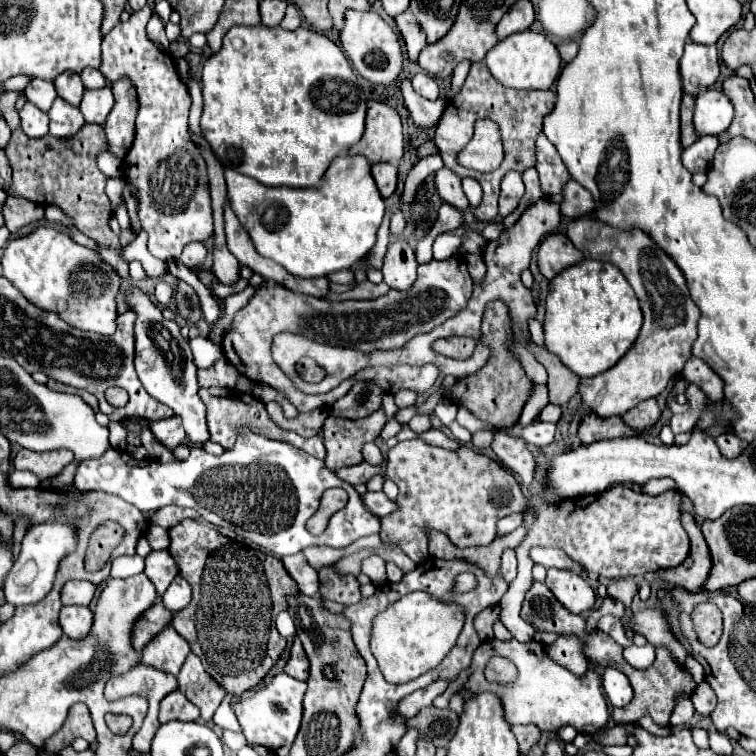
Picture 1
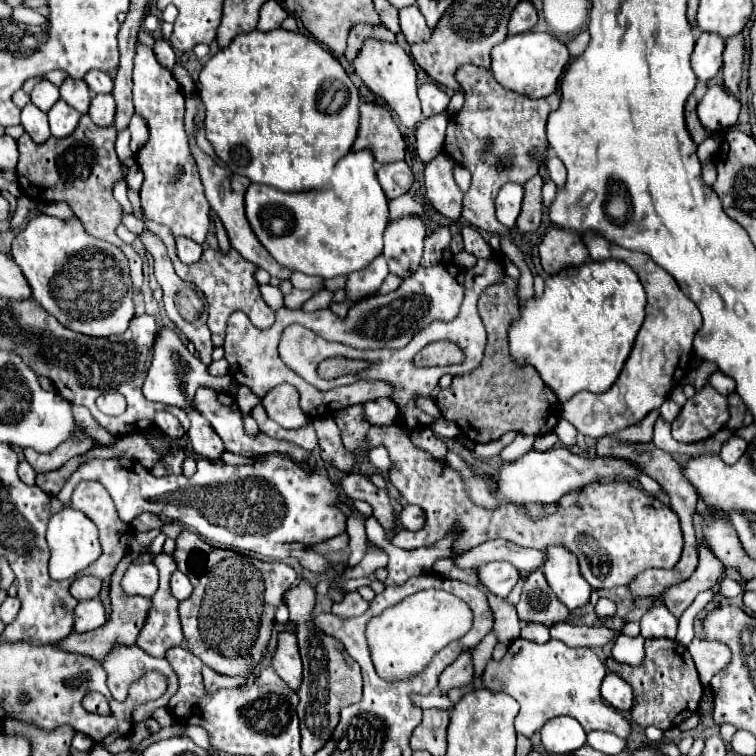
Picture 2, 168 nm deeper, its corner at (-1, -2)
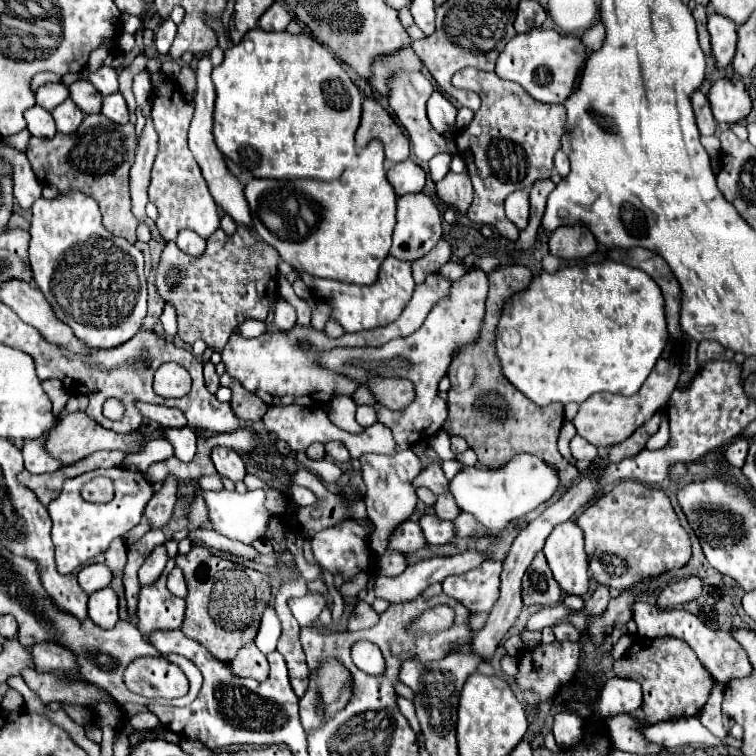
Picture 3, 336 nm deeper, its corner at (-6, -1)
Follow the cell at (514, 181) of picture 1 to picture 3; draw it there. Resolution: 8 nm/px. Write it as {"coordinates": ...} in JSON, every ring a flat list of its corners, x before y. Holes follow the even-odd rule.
{"coordinates":[[515,191,505,201,505,211,511,223,515,223,517,229,525,229,529,223,529,191]]}

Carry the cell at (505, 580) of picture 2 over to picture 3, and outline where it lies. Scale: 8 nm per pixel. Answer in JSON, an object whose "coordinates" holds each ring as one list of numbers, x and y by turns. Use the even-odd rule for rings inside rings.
{"coordinates":[[485,561,477,569,469,569,461,575,451,575,443,581,443,593,461,601,471,615,487,613,499,597,501,561]]}

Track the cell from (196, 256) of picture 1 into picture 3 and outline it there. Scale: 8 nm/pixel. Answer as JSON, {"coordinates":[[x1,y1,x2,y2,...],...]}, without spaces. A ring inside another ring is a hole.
{"coordinates":[[181,229,181,233,175,239,177,247,189,255,201,255,205,251,205,239,199,237,195,231,191,229]]}

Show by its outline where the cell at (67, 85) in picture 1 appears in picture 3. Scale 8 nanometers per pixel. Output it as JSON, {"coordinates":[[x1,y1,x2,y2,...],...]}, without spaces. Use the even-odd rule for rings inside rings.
{"coordinates":[[75,81,73,85,69,85,69,93,71,99,77,103,77,107,81,107,85,113,99,113,101,105,103,105,103,97,101,93,97,93,97,89,93,89,93,85,89,81]]}

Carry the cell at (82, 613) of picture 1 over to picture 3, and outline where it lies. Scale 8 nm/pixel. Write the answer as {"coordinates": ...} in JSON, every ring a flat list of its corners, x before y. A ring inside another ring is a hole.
{"coordinates":[[111,587,89,595,89,617,103,629,113,629,119,621,119,599]]}

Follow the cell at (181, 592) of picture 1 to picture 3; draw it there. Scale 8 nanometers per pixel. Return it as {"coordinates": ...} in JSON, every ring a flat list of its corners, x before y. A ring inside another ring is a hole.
{"coordinates":[[175,567,169,577,167,577,167,589,175,595,175,597,185,597,187,595,187,585,183,579,183,573,179,567]]}

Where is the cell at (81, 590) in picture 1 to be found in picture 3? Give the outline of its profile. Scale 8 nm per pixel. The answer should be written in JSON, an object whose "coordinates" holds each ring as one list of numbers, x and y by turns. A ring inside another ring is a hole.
{"coordinates":[[101,563,85,565,79,571,79,585,85,593,93,593,103,587,109,587,109,583,111,583,111,571,109,571,109,567,105,567]]}

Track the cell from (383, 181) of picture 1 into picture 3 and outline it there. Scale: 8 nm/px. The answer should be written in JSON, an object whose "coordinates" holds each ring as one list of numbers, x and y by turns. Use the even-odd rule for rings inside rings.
{"coordinates":[[411,159,393,165,387,171,387,179,395,187,395,193,399,197,405,193,417,193,425,187,425,171]]}

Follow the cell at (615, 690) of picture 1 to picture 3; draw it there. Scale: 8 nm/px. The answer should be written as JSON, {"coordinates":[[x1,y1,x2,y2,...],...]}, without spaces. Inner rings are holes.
{"coordinates":[[611,677,603,687,601,687,601,697,593,705,593,711,599,713,601,717,609,719,621,713,633,713,641,707,641,685,633,679,621,679,621,677]]}

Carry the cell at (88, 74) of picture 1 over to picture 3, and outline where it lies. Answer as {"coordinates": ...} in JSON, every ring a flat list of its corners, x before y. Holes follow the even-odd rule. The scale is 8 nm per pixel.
{"coordinates":[[101,67,95,73,89,75,89,81,97,87,97,91,101,95,111,95,117,93,119,85,117,85,117,71,111,67]]}

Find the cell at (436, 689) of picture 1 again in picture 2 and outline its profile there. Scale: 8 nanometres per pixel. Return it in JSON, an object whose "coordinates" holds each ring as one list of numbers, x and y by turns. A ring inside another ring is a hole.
{"coordinates":[[464,652,464,654,460,654,460,658,452,666,448,666,442,672,440,682,438,682,438,692,446,696,452,688,462,688,462,686,470,684,472,682,472,674,474,674,472,658,470,658,468,652]]}

